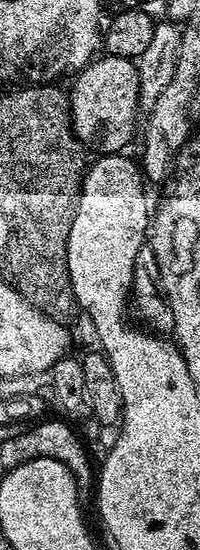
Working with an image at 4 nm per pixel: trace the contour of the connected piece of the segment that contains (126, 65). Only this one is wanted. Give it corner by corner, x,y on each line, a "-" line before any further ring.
101,55
89,62
80,73
76,74
73,89
69,94
69,117
73,121
73,133
81,140
81,144
89,147
92,141
97,141
97,153
108,155
121,153
129,145
133,137
133,128
137,125
137,100
139,99
139,75
137,66
132,60
110,55

